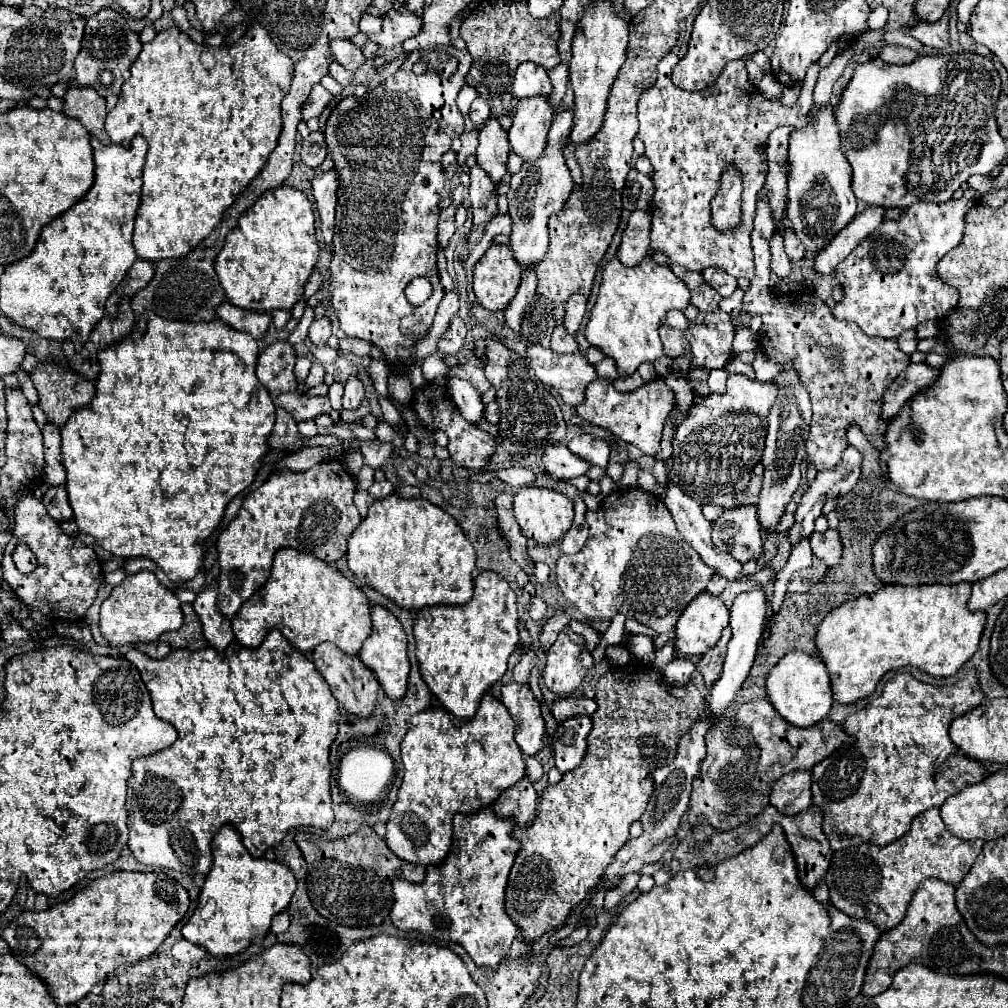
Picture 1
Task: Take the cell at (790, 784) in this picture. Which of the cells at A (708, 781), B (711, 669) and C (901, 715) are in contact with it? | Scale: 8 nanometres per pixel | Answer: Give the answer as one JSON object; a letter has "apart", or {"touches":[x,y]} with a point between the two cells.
{"A":{"touches":[782,776]},"B":"apart","C":{"touches":[810,786]}}

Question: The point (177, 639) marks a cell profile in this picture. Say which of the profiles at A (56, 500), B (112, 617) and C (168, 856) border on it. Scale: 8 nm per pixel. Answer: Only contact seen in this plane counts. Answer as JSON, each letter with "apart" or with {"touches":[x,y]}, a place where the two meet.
{"A":"apart","B":{"touches":[176,628]},"C":{"touches":[188,650]}}

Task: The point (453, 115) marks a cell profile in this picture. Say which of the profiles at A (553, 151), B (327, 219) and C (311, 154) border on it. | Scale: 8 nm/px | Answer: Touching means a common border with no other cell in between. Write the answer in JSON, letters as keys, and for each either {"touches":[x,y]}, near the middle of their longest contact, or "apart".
{"A":"apart","B":{"touches":[336,205]},"C":{"touches":[325,142]}}

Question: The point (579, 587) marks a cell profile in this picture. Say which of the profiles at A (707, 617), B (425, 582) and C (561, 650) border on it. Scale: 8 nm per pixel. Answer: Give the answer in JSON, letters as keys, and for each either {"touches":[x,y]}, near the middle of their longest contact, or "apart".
{"A":{"touches":[687,607]},"B":"apart","C":"apart"}

